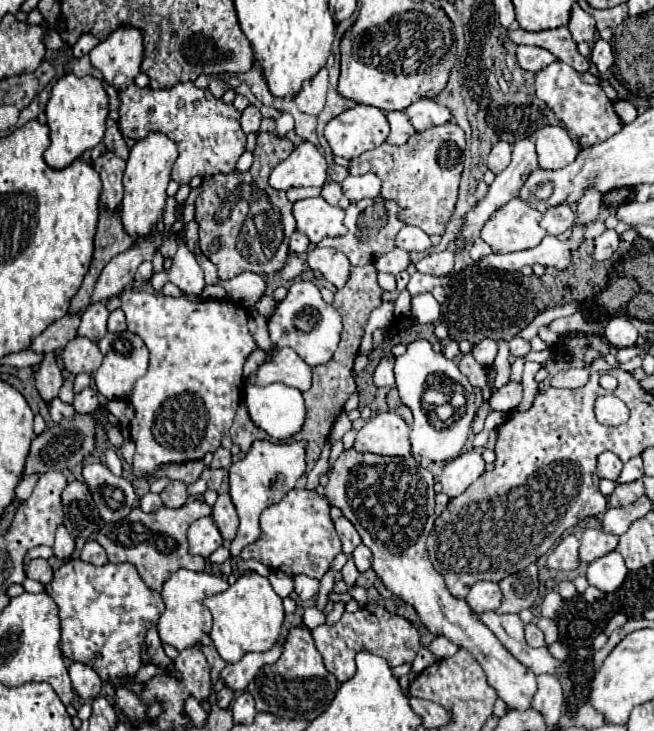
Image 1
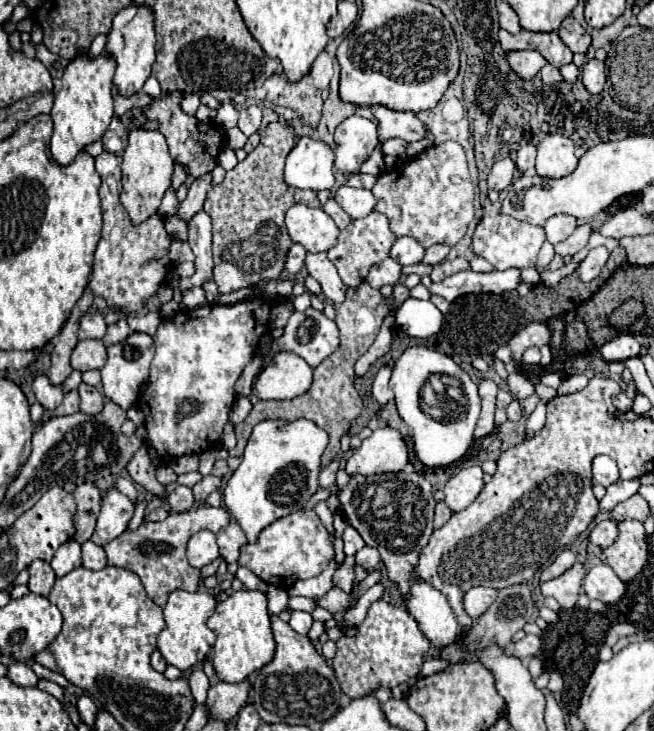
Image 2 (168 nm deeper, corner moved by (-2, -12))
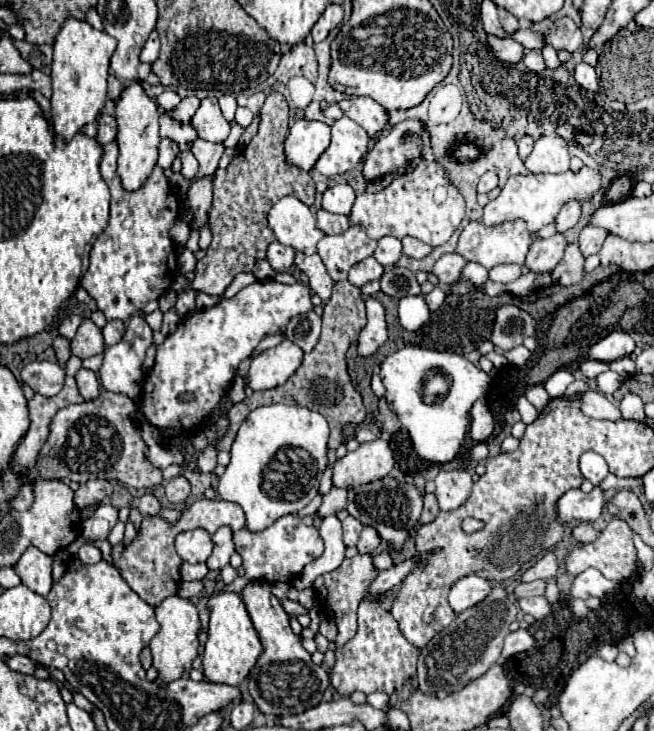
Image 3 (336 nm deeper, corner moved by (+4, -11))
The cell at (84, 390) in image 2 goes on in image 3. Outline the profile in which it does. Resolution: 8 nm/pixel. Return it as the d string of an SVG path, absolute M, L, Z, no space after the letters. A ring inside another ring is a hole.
M80 369L80 371L76 373L76 383L78 383L80 395L82 395L86 401L92 401L92 399L96 399L96 395L100 395L100 383L98 383L94 371Z

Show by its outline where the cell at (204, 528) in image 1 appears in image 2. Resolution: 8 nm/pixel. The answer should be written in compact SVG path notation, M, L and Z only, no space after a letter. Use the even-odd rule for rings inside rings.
M200 530L196 532L190 542L188 542L188 552L186 558L190 562L190 566L194 568L202 568L206 564L210 564L212 560L216 560L218 554L218 544L216 544L216 534L210 530Z

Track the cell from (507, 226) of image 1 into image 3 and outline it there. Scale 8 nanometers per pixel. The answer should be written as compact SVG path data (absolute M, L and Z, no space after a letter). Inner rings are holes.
M520 219L502 223L502 225L494 225L494 227L486 227L480 221L470 221L464 227L464 231L460 233L456 253L462 255L466 261L476 261L476 263L482 263L486 269L492 269L492 267L502 265L502 263L524 265L526 255L530 251L530 245L532 245L532 235L526 229L526 223L520 221Z

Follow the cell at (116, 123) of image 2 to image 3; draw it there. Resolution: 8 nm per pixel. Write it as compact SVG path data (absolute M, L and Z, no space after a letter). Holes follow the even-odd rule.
M100 115L98 117L98 135L96 141L104 147L116 139L116 117L114 115Z

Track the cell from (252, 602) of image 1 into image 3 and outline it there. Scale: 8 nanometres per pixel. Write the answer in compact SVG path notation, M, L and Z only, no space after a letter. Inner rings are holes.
M220 593L210 597L210 633L204 647L204 677L212 683L240 685L250 669L256 665L256 659L264 651L258 633L250 621L250 615L244 607L242 595L238 593Z

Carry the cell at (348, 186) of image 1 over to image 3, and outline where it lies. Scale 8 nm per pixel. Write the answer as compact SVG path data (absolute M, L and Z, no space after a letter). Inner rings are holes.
M338 183L322 195L322 209L330 211L330 213L350 215L350 209L354 205L354 197L356 197L354 189L348 183Z

